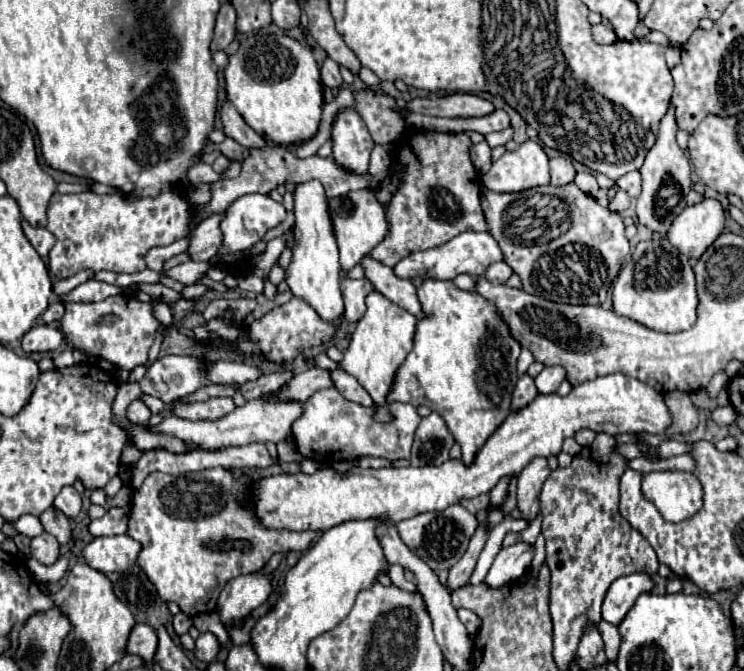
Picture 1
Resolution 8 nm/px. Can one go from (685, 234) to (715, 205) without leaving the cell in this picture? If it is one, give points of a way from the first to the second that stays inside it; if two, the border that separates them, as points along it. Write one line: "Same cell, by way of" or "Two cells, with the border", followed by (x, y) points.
Same cell, by way of (701, 231)

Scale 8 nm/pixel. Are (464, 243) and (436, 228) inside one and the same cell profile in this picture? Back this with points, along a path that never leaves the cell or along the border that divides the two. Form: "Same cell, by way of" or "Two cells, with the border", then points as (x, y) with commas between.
Two cells, with the border (394, 267), (411, 252), (438, 248), (463, 232), (468, 232), (469, 230), (473, 230), (473, 232), (488, 231)

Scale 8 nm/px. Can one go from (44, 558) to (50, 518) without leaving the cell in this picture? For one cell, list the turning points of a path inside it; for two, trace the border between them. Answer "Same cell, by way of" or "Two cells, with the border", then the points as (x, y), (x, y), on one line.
Two cells, with the border (44, 531), (55, 536), (55, 538), (57, 538), (57, 542), (59, 542), (60, 545)

